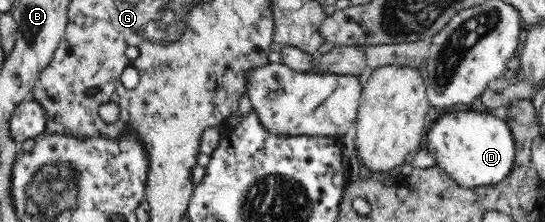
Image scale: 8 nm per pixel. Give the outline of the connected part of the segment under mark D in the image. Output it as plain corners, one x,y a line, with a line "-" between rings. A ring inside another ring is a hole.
480,107
460,112
448,111
441,118
436,118
425,142
439,166
466,188
506,181
517,154
517,145
506,121

